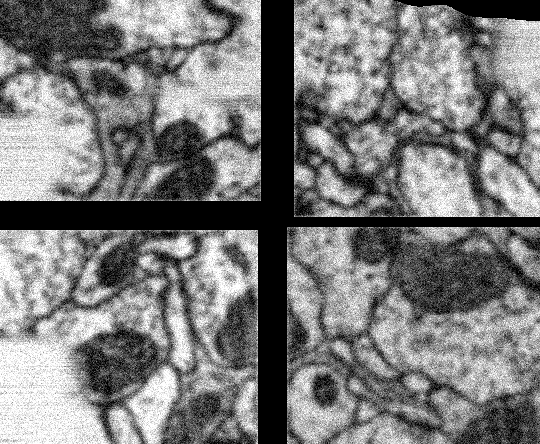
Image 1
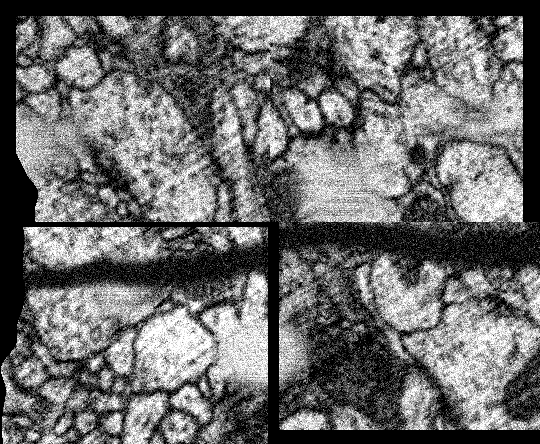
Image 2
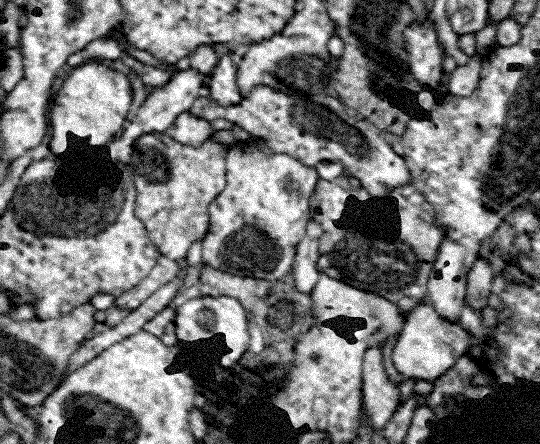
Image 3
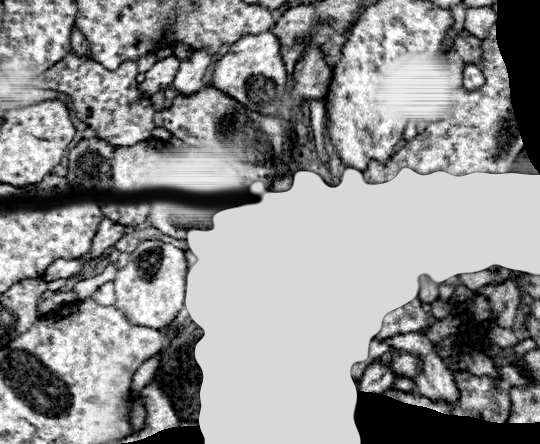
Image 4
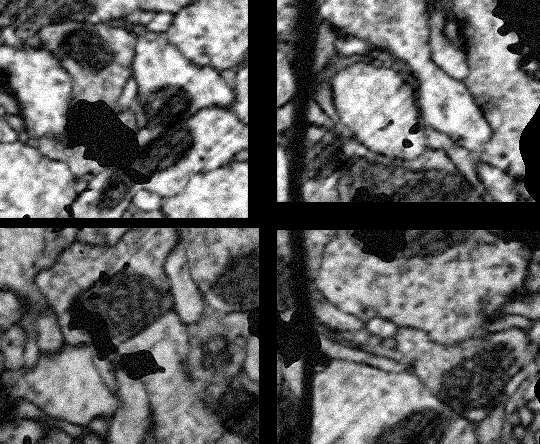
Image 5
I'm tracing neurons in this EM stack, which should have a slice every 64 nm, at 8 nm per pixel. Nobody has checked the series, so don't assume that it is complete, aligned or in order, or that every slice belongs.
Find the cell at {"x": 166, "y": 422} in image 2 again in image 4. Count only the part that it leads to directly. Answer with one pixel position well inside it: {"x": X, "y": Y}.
{"x": 377, "y": 378}

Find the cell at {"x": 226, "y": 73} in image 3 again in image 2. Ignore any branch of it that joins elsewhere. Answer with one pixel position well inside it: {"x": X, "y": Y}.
{"x": 308, "y": 116}

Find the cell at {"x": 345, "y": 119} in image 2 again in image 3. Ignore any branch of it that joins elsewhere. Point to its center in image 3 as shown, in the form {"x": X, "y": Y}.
{"x": 71, "y": 233}

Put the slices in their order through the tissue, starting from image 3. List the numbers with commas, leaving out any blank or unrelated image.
3, 5, 1, 4, 2

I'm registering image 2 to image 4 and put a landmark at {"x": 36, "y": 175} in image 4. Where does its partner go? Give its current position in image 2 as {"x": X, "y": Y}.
{"x": 479, "y": 219}

